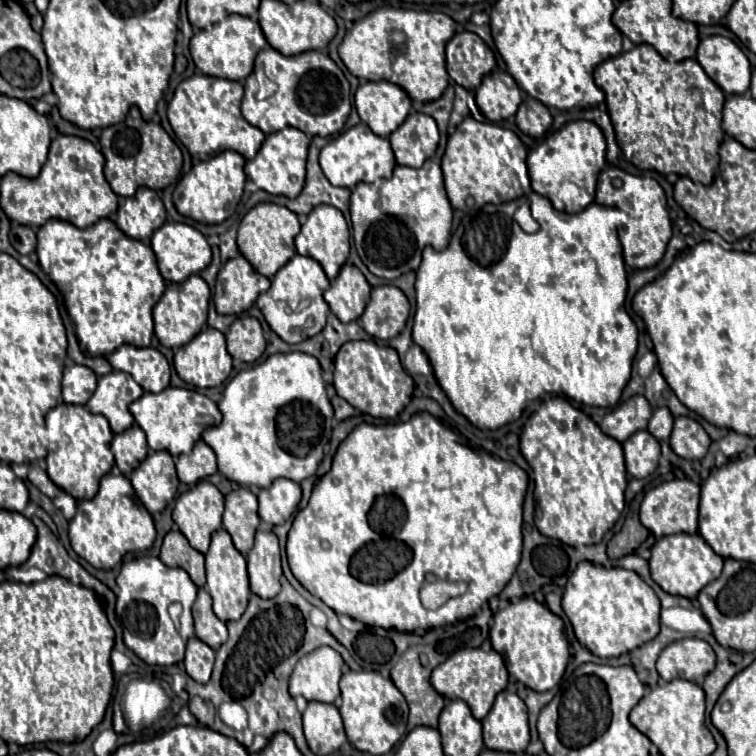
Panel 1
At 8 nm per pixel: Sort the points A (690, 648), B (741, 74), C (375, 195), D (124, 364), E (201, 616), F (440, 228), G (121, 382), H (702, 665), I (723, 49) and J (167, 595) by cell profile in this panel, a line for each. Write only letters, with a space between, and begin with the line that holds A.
A H
B I
C F
D
E
G
J

